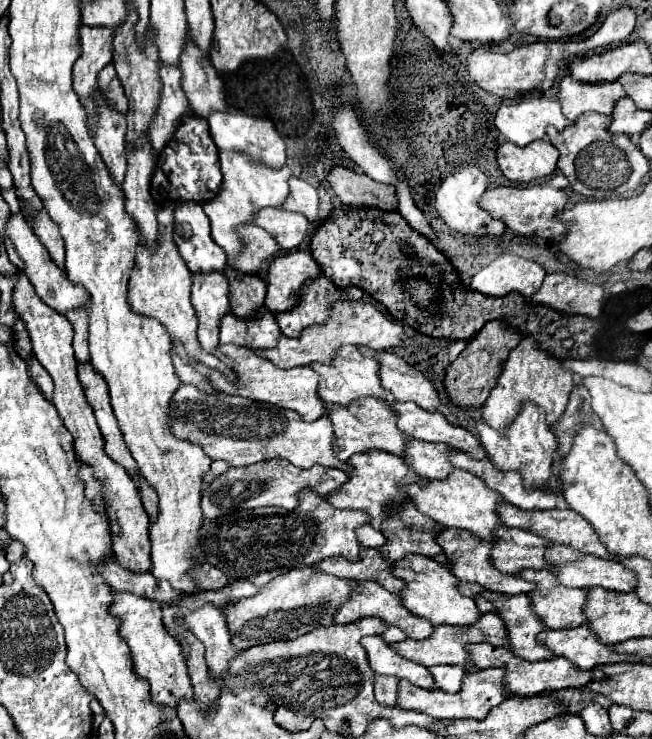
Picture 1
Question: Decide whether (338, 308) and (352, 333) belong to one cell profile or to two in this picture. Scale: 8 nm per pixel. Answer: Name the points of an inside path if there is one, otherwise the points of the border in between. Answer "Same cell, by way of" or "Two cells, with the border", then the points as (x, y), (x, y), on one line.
Same cell, by way of (344, 319)

